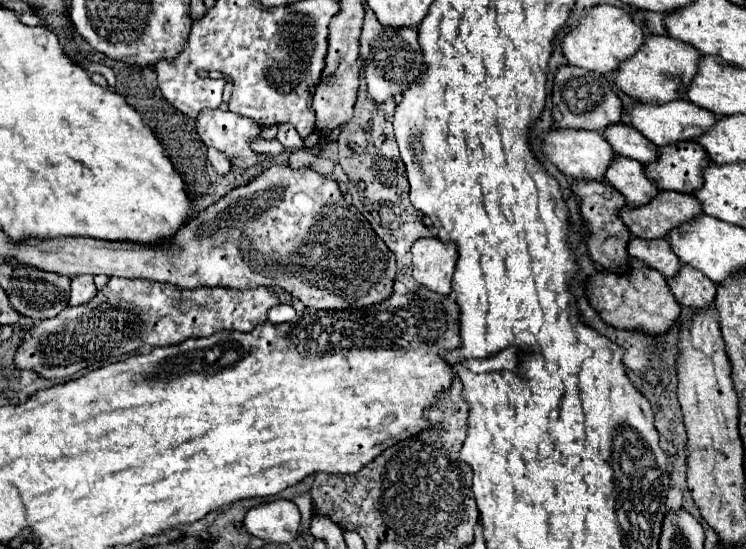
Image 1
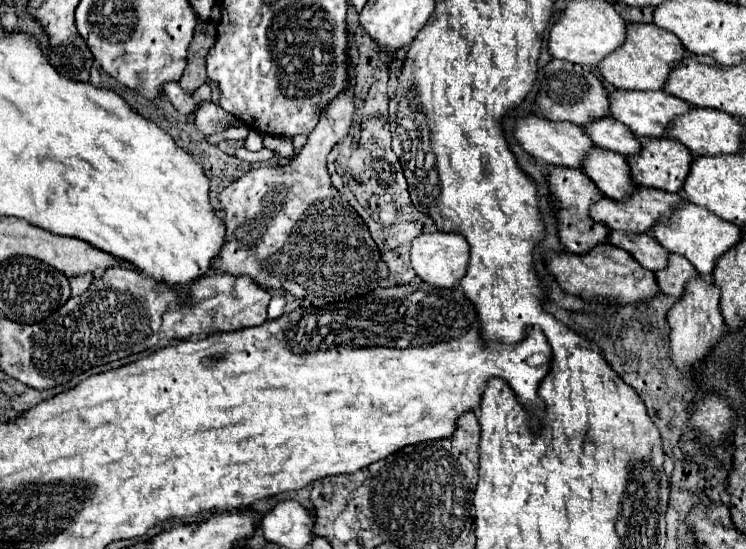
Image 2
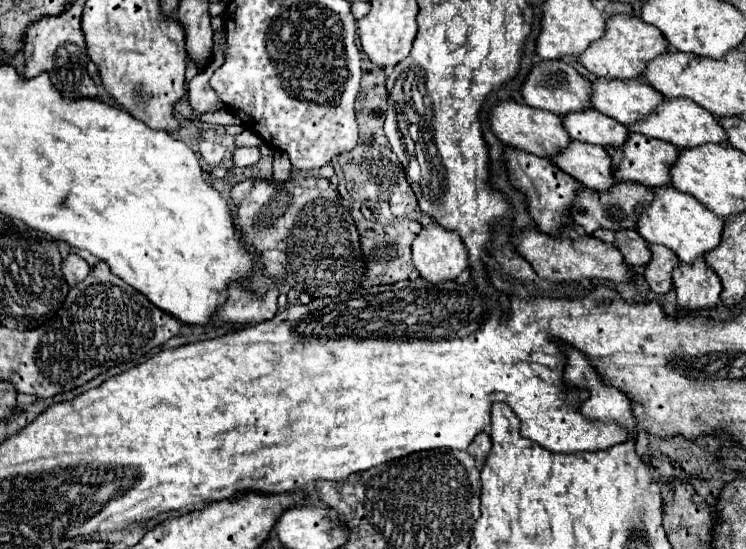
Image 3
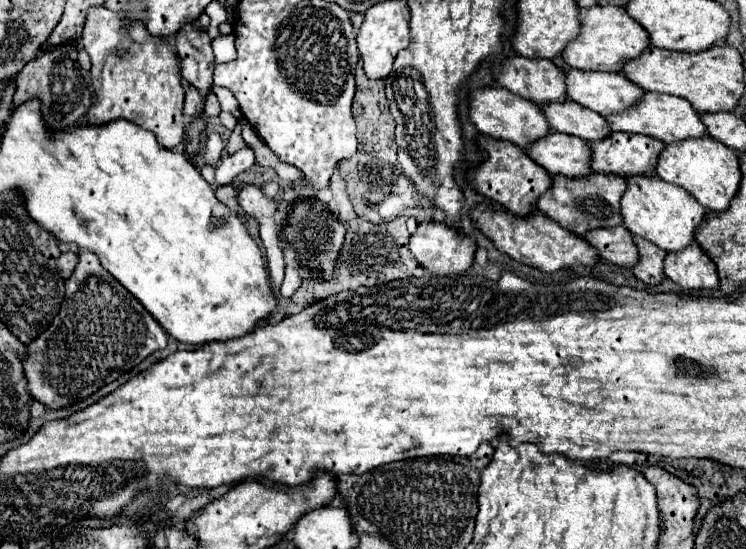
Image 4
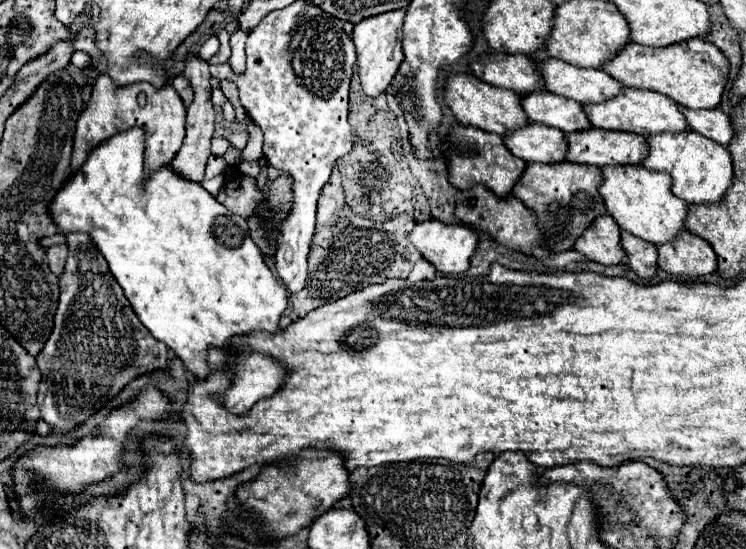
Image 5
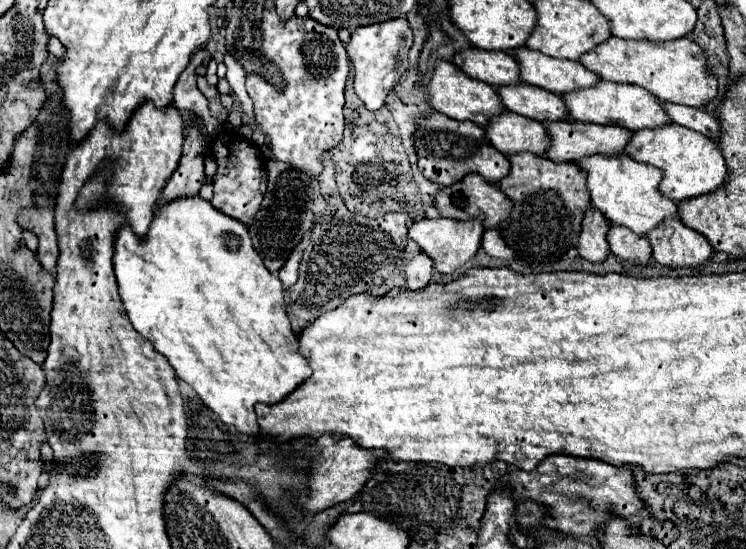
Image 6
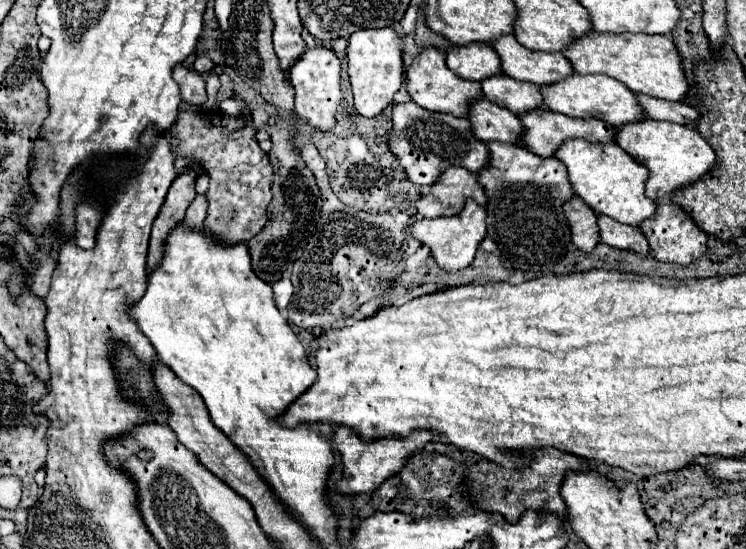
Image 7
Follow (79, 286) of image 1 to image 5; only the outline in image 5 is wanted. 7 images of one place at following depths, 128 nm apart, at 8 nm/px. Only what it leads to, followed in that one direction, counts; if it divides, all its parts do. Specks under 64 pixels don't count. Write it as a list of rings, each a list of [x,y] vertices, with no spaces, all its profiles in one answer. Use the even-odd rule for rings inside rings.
[[[52,246],[52,248],[48,248],[48,264],[50,264],[50,270],[56,276],[60,276],[64,272],[66,258],[68,258],[68,246]]]

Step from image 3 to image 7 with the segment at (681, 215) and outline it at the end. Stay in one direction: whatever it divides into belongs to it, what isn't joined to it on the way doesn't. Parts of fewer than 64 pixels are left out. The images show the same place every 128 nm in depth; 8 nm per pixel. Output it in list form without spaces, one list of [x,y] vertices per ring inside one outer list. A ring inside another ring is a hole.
[[[576,138],[564,142],[556,150],[556,158],[566,164],[574,192],[596,214],[606,214],[628,226],[640,226],[644,220],[654,216],[658,204],[644,194],[648,168],[634,162],[618,144],[590,144]]]

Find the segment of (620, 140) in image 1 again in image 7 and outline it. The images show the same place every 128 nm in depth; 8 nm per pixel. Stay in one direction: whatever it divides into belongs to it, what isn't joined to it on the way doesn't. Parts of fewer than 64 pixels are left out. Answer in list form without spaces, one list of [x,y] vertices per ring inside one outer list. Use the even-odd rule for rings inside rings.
[[[494,76],[492,80],[484,80],[482,92],[486,100],[508,108],[514,114],[538,110],[544,106],[540,86],[534,86],[530,82],[518,82],[508,76]]]

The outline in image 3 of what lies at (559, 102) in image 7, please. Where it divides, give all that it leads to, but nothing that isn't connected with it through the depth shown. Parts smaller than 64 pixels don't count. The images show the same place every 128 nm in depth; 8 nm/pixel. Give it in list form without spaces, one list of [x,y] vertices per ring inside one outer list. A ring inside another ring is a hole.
[[[672,98],[672,100],[664,100],[664,104],[660,108],[656,108],[656,112],[648,120],[642,120],[640,124],[634,124],[628,130],[630,132],[640,132],[644,136],[666,140],[666,142],[674,144],[676,148],[686,150],[686,148],[698,148],[698,146],[704,146],[704,144],[726,144],[728,134],[720,126],[722,124],[718,122],[718,118],[714,114],[704,112],[704,108],[694,104],[692,100]]]

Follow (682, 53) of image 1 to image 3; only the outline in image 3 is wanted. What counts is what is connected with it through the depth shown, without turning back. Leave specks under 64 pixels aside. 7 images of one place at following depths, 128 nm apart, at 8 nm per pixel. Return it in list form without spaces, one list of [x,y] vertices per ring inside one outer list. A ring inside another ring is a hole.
[[[614,14],[608,18],[608,32],[604,34],[604,40],[592,44],[592,48],[588,48],[588,52],[584,52],[578,62],[598,78],[636,80],[644,76],[648,60],[654,60],[668,50],[670,50],[668,40],[656,26],[646,24],[638,16]]]

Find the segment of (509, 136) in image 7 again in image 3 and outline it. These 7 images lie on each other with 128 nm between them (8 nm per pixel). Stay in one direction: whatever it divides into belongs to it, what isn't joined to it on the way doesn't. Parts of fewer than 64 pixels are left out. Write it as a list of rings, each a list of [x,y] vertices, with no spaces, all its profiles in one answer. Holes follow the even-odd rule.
[[[574,140],[560,156],[554,156],[552,162],[560,164],[564,172],[576,176],[586,188],[596,192],[608,192],[618,180],[614,178],[612,158],[602,146],[592,146]]]

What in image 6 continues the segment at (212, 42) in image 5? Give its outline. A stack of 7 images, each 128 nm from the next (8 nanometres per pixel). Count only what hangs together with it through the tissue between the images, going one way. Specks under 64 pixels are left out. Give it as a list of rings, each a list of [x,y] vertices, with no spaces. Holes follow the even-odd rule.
[[[202,48],[198,50],[186,66],[186,70],[180,74],[176,86],[174,86],[174,106],[178,110],[190,110],[202,118],[206,132],[215,137],[224,129],[223,124],[214,119],[209,111],[208,100],[204,94],[196,88],[196,68],[204,64],[204,60],[210,60],[209,52]]]

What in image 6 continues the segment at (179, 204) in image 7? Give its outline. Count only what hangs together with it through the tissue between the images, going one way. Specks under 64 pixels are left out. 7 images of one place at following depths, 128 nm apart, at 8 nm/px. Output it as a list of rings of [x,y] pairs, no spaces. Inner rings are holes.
[[[190,122],[188,134],[184,140],[184,152],[178,162],[178,168],[174,174],[168,178],[164,190],[162,190],[162,200],[172,200],[176,196],[192,196],[200,190],[200,186],[206,182],[204,174],[204,136],[198,130],[196,122]]]

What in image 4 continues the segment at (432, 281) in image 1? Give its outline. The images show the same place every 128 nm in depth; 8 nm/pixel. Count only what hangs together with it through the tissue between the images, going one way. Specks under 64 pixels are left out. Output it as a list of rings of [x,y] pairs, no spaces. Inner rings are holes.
[[[422,222],[418,232],[410,238],[410,252],[418,260],[418,264],[430,272],[432,276],[448,276],[448,274],[464,274],[474,262],[474,238],[462,238],[456,230],[448,228],[440,222]]]

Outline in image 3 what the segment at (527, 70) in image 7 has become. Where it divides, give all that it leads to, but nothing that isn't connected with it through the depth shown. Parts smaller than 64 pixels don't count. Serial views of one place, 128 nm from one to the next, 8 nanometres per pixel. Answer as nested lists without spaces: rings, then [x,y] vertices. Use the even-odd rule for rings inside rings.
[[[606,80],[592,82],[592,108],[632,126],[648,118],[664,102],[664,96],[644,80]]]

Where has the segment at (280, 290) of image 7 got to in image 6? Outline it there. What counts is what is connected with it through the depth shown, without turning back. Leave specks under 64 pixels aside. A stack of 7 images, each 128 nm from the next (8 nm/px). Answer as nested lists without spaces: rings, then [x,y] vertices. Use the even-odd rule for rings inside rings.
[[[294,248],[292,254],[288,256],[288,260],[284,262],[284,266],[278,270],[278,276],[284,284],[284,288],[290,288],[296,284],[298,280],[298,266],[300,266],[300,260],[302,260],[302,248]]]

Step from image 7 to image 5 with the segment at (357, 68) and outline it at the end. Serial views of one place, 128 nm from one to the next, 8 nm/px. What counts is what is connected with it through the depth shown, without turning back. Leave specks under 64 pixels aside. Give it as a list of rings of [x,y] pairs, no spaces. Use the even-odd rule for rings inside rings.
[[[400,8],[400,10],[384,12],[380,16],[364,18],[360,24],[354,26],[352,40],[354,40],[354,46],[356,46],[356,54],[358,54],[360,82],[362,82],[362,88],[364,88],[364,92],[368,96],[382,94],[386,90],[386,86],[392,82],[400,60],[404,60],[404,56],[402,56],[402,24],[404,24],[404,16],[406,16],[406,10]]]

